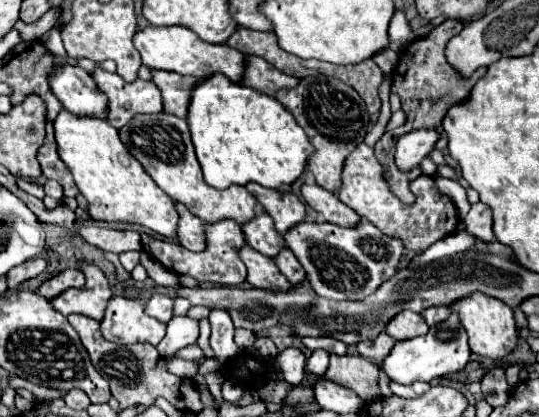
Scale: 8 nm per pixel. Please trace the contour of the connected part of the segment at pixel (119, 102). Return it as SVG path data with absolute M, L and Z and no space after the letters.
M95 67L93 79L109 99L107 121L117 129L121 129L123 123L127 123L137 113L163 111L161 93L153 81L137 79L127 83L117 73L107 73L101 67Z

